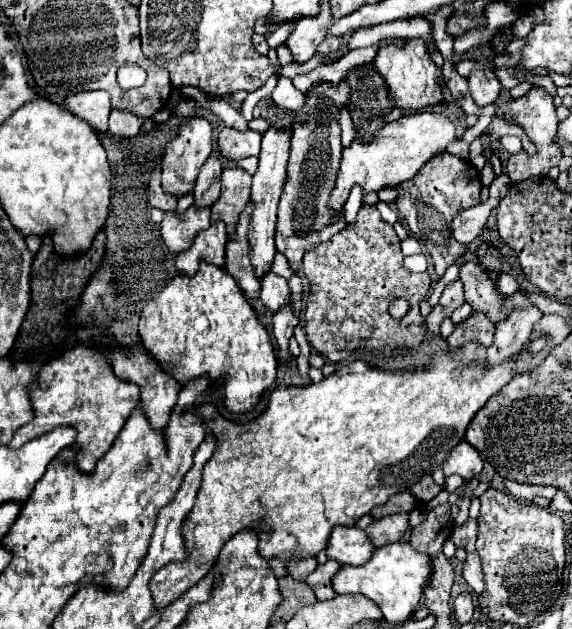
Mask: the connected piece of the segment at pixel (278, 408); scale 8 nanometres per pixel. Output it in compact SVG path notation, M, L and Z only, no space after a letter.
M548 335L536 337L518 353L496 365L488 363L488 347L478 341L468 341L458 349L432 349L430 363L406 371L392 371L370 365L364 359L354 359L338 365L336 371L320 383L276 387L268 393L266 409L248 423L222 417L216 403L200 405L198 411L206 429L214 433L218 447L204 465L196 505L182 527L188 559L182 563L168 563L156 571L150 583L152 597L160 607L176 601L212 569L228 539L246 527L258 527L260 519L266 521L266 531L260 533L260 555L268 559L280 557L284 561L294 555L316 555L326 547L334 525L356 525L356 521L374 507L384 505L392 495L408 491L424 475L432 475L440 469L452 447L462 441L476 411L512 381L516 363L528 363L528 359L546 345Z

